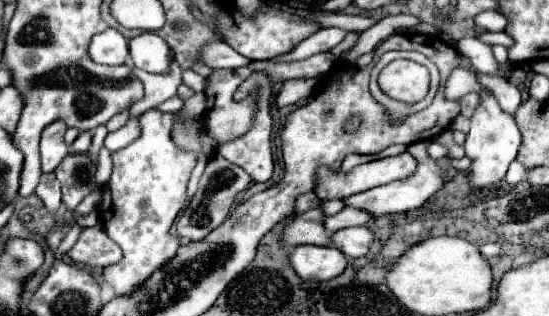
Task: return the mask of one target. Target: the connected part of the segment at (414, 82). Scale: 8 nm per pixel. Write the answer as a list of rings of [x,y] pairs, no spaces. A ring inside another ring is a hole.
[[[394,60],[382,70],[380,86],[390,98],[418,102],[428,94],[430,74],[412,60]]]

